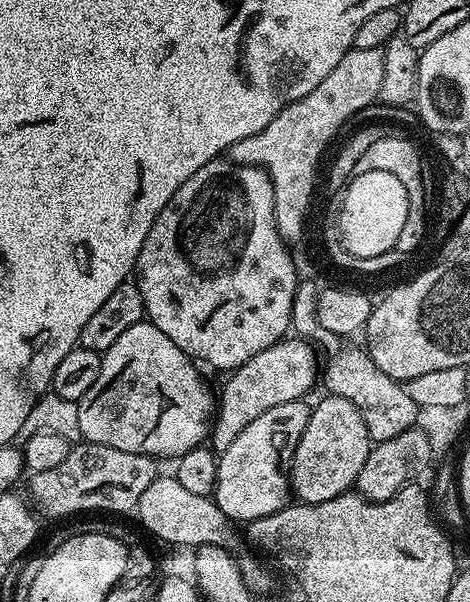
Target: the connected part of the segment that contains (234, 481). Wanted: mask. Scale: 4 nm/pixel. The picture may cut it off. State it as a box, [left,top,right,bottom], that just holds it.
[213,399,312,522]

